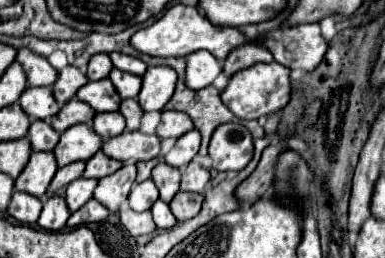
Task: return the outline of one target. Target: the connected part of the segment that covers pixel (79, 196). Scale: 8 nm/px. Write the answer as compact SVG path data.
M75 179L75 183L67 185L67 207L69 211L77 211L81 205L85 205L93 197L93 189L97 185L97 179Z

